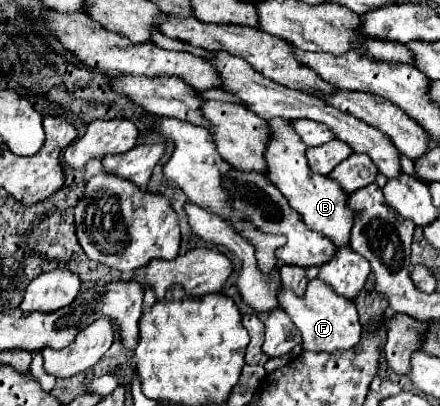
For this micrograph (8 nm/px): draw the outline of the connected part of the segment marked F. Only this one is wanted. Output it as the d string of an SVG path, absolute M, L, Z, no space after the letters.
M313 279L307 285L307 293L303 297L297 297L289 289L279 289L277 297L279 297L279 307L285 309L285 313L301 331L305 351L317 351L317 353L347 351L357 347L357 343L361 341L361 325L359 325L359 315L353 301L333 293L333 289L323 285L319 279Z

